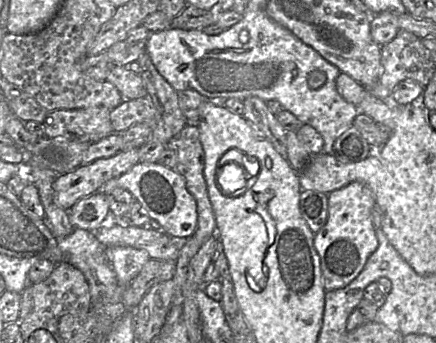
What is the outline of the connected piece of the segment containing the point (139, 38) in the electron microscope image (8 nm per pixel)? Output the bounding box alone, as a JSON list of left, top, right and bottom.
[106,26,152,66]

